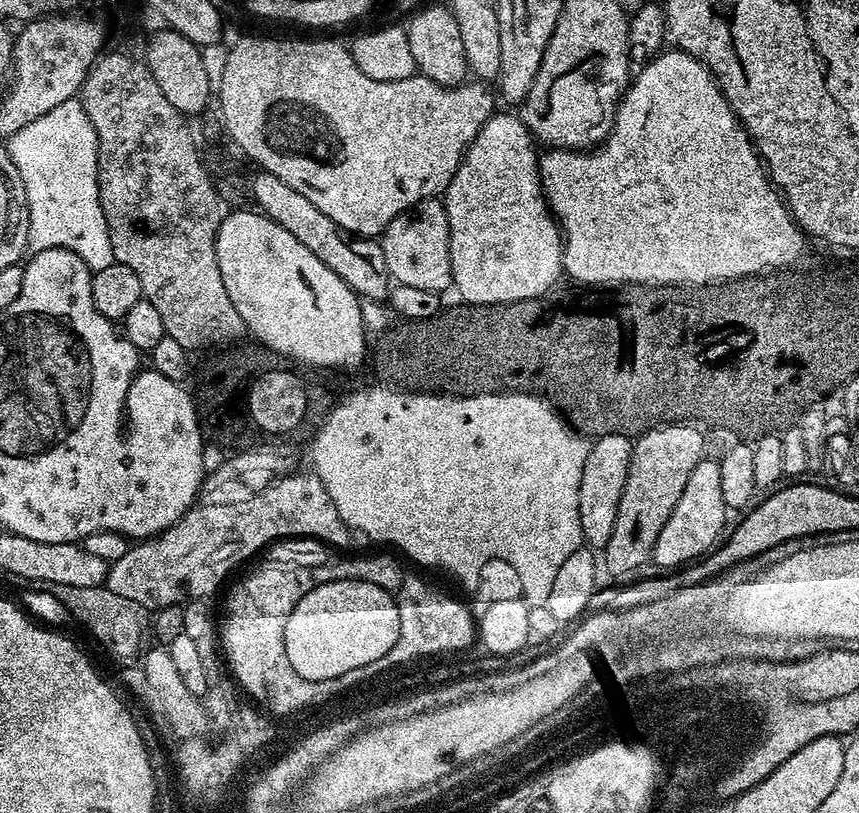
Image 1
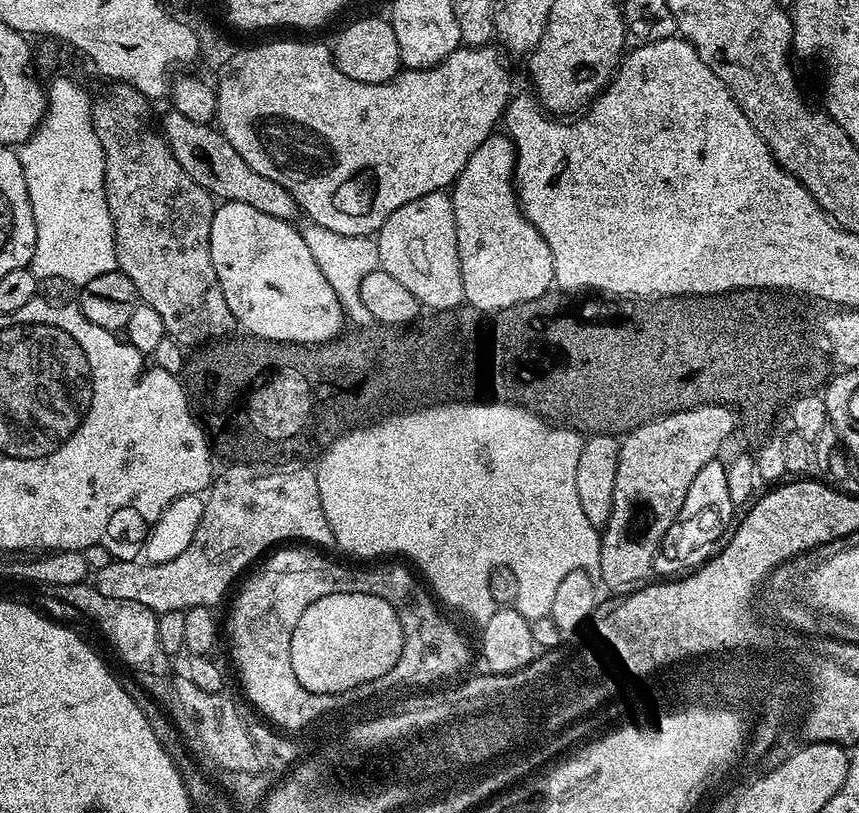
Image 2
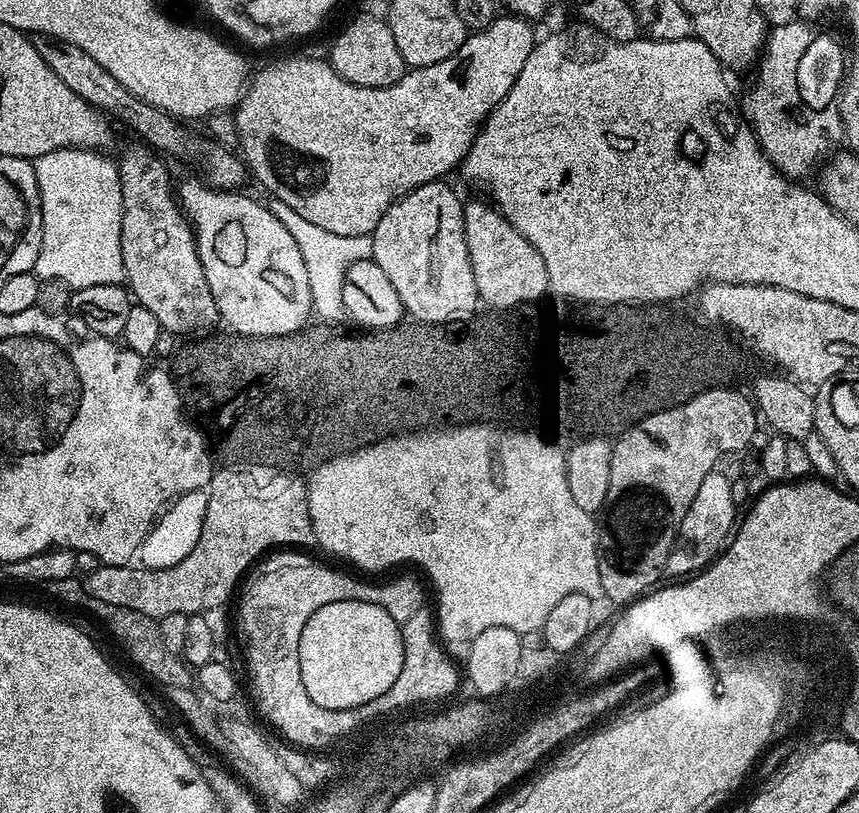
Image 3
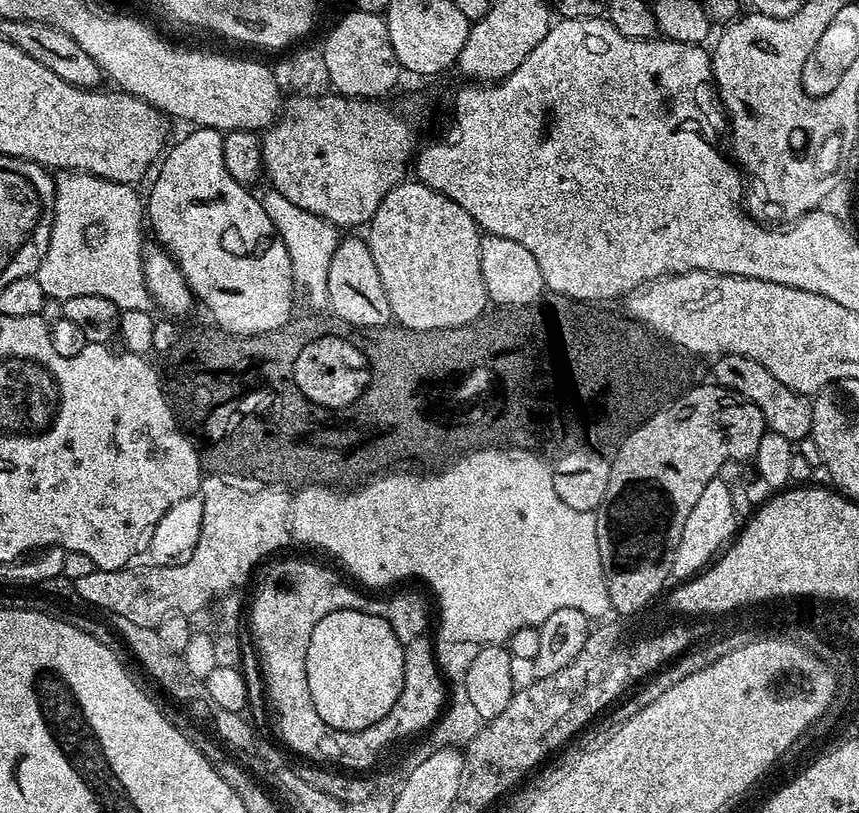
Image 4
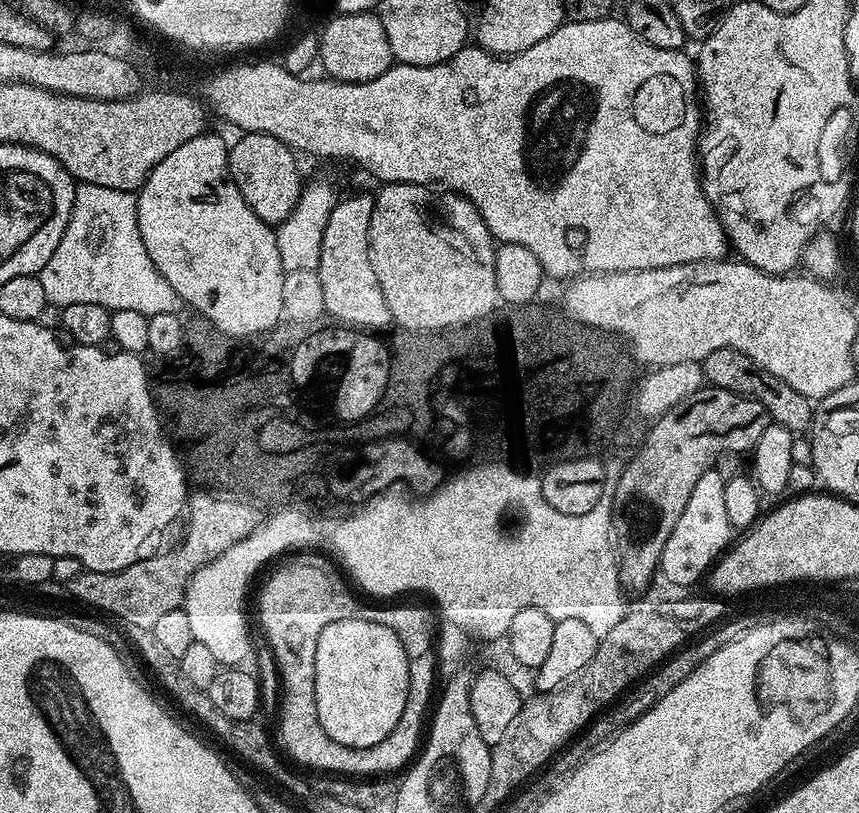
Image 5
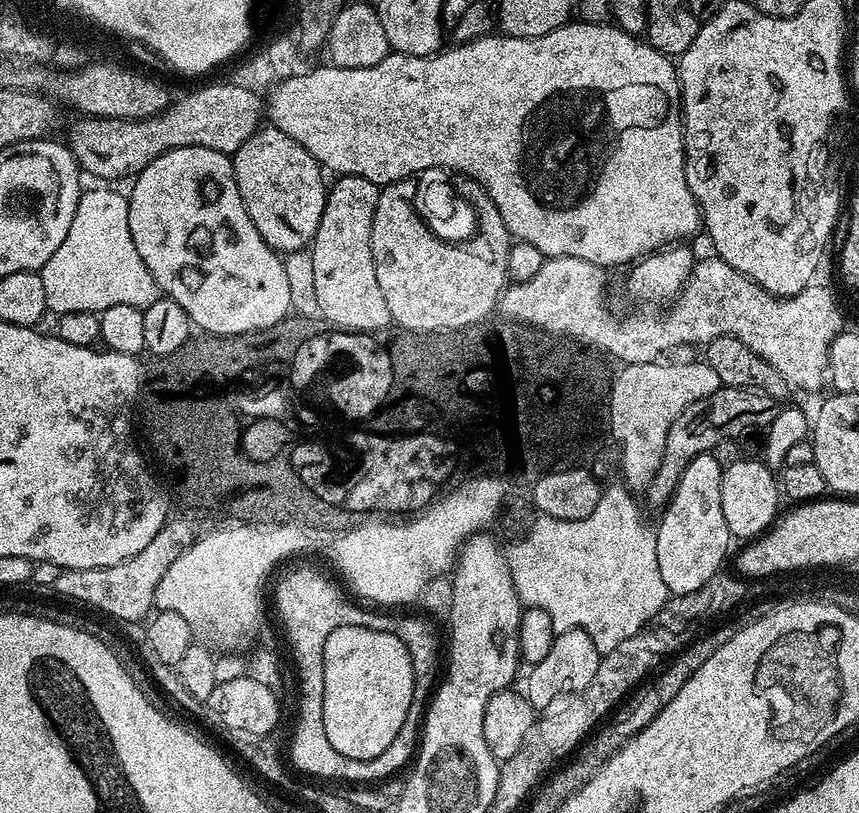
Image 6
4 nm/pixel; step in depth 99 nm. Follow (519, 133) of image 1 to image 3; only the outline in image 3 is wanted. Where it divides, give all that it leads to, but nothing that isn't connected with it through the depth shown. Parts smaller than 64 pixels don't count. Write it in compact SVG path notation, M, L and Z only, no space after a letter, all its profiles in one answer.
M480 200L467 201L464 204L464 234L466 250L470 254L470 270L474 270L474 286L476 295L481 301L488 303L489 309L496 309L500 304L512 304L515 300L528 300L528 296L537 296L540 288L548 287L546 266L542 262L542 254L510 226L510 222L491 203L483 204Z

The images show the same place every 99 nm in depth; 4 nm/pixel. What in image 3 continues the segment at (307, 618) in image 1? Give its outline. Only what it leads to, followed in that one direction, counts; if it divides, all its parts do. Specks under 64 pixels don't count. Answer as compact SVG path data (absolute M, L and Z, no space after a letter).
M362 601L330 602L330 606L314 610L314 614L310 614L310 622L302 626L302 638L298 642L302 686L306 686L306 694L310 694L310 698L326 710L346 711L386 694L386 690L394 686L398 674L402 674L403 661L402 624L395 621L382 606Z

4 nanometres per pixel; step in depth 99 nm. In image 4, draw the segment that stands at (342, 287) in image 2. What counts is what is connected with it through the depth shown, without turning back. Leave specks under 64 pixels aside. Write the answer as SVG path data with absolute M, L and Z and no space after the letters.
M267 189L267 193L261 195L260 201L267 217L276 228L276 233L282 238L286 246L286 254L290 254L290 266L295 283L304 287L308 300L313 304L313 309L324 310L328 308L328 275L330 274L330 258L334 258L334 250L340 245L341 233L335 224L322 219L318 214L310 214L309 211L298 207L288 198L278 194L273 189Z

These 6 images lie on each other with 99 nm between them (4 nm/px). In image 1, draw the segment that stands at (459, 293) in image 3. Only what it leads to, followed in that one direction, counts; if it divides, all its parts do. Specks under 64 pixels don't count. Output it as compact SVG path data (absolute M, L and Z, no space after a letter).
M439 199L420 200L413 208L406 209L384 227L378 243L384 251L383 267L396 284L414 286L444 294L453 287L450 246L448 245L448 219Z

